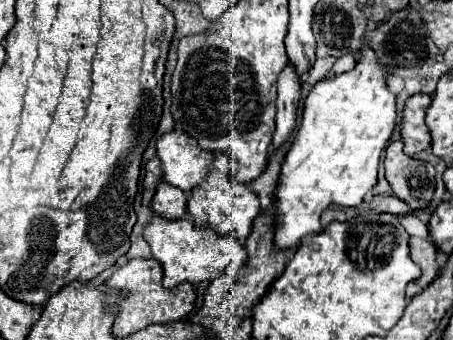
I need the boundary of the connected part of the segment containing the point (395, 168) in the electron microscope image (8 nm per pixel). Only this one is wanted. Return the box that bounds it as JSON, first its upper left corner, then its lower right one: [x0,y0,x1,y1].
[384,141,434,211]

